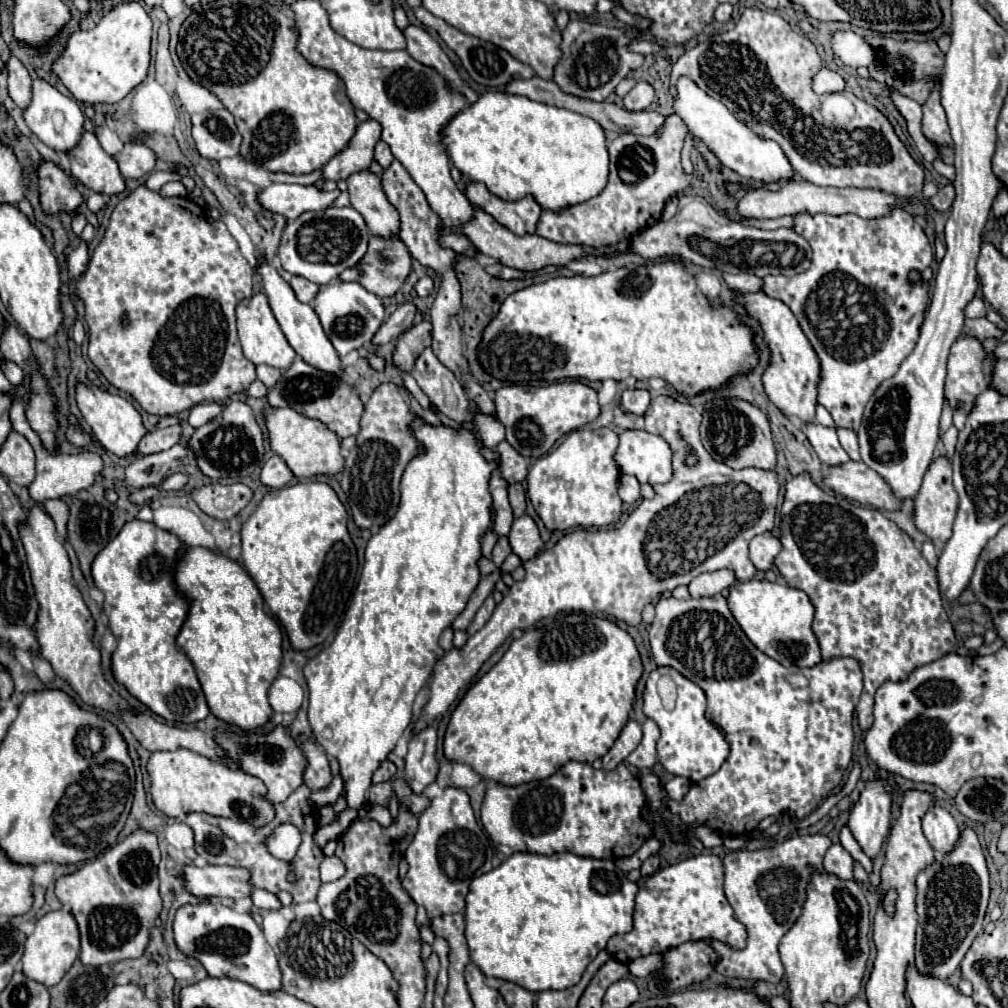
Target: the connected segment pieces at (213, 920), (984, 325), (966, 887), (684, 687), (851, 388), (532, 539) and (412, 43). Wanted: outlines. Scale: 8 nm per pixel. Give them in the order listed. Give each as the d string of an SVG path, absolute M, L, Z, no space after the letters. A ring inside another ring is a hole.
M211 901L181 905L173 919L173 941L185 957L199 961L211 977L229 975L263 991L281 989L277 955L249 913L237 913L227 905L213 905Z
M985 317L983 319L965 319L963 323L963 335L969 335L969 337L975 337L979 341L987 339L987 337L995 337L999 339L1003 335L1001 329L997 329L991 321L987 321Z
M963 829L955 851L945 859L935 861L917 877L917 945L915 967L921 975L947 979L957 971L961 957L983 929L983 917L989 901L989 873L977 835L973 829Z
M657 667L655 671L651 671L651 675L645 683L643 713L649 719L653 719L661 729L661 739L657 743L659 761L669 773L687 777L695 783L713 775L729 755L729 743L725 741L723 733L717 729L717 725L713 725L705 717L705 703L707 703L707 699L705 699L703 689L699 685L695 685L693 681L689 681L687 677L683 677L679 671L671 669L671 667ZM663 673L669 673L673 677L675 685L677 685L677 701L675 701L673 711L667 711L663 707L661 697L657 693L657 681Z
M891 207L891 213L877 219L861 219L855 213L795 213L793 231L811 245L811 267L793 277L763 277L763 291L769 297L781 299L797 317L803 333L813 345L821 375L817 383L817 401L831 413L837 427L859 429L863 409L875 389L893 377L903 359L915 349L919 327L923 323L929 291L923 283L909 285L909 271L923 271L933 261L933 249L923 229L901 207Z
M523 515L513 521L509 541L511 541L513 553L517 553L523 561L535 557L539 553L539 549L543 547L537 523L529 515Z
M407 25L407 27L403 29L403 35L405 35L405 41L407 41L407 47L405 47L405 49L407 49L407 53L409 53L413 59L421 61L423 65L435 67L435 69L449 81L449 85L451 85L453 89L461 91L461 93L467 97L467 101L475 101L475 99L479 97L473 89L469 89L469 87L461 81L461 77L457 75L453 63L449 61L449 57L447 57L445 51L441 49L441 45L439 45L423 27L419 27L419 25Z

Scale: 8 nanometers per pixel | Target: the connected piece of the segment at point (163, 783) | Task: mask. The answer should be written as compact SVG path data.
M187 749L177 751L155 751L147 761L149 773L149 793L157 809L167 817L185 817L187 813L209 813L219 817L231 817L237 821L253 821L253 825L263 827L273 821L273 805L263 799L265 785L257 777L249 777L239 769L229 769L217 761L197 755Z

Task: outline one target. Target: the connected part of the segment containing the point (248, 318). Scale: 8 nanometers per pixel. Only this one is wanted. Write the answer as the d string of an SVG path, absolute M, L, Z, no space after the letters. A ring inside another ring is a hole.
M255 293L251 299L241 301L241 305L237 307L237 329L239 329L243 355L249 361L253 361L255 365L271 365L277 369L289 369L289 365L297 357L295 349L285 339L277 319L267 303L267 297L263 293Z

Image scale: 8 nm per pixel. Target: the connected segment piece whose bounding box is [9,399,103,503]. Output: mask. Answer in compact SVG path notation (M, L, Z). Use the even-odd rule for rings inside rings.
M17 399L11 409L9 409L9 419L11 419L11 425L17 433L25 435L27 441L33 445L35 449L35 455L37 455L37 477L35 481L29 485L29 495L35 503L43 503L47 499L61 499L65 495L73 495L81 489L87 489L95 477L101 473L103 469L103 461L97 453L91 453L91 451L81 451L77 455L55 455L55 453L49 453L45 447L43 447L43 441L39 439L39 435L31 429L31 425L27 423L25 419L25 405L23 405L23 399Z

